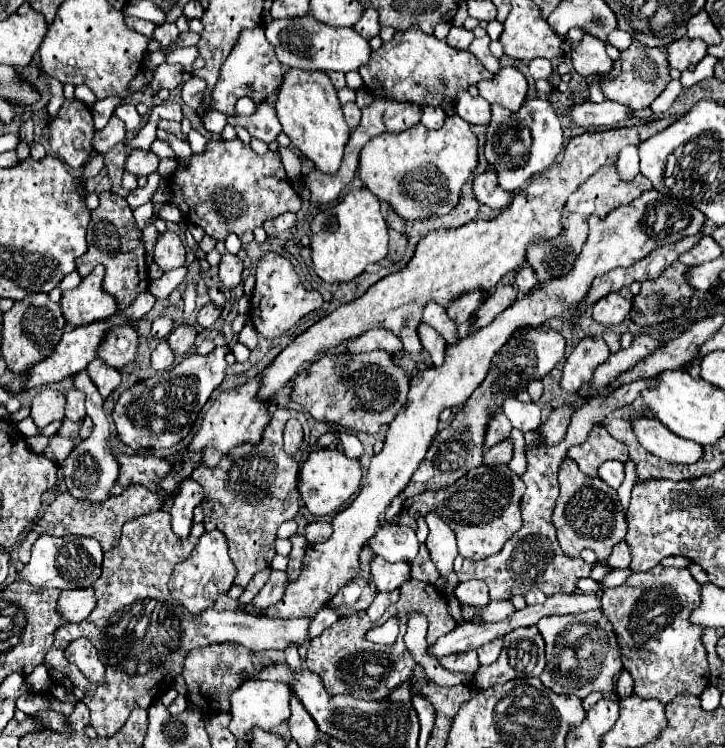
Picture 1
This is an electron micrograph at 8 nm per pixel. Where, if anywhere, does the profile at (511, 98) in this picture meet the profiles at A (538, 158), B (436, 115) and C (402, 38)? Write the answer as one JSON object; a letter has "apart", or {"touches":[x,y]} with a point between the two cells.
{"A":{"touches":[508,107]},"B":"apart","C":{"touches":[484,79]}}

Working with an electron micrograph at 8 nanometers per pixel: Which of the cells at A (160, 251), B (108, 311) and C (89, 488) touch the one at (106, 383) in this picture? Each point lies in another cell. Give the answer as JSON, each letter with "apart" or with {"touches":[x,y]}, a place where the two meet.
{"A":"apart","B":"apart","C":{"touches":[94,384]}}

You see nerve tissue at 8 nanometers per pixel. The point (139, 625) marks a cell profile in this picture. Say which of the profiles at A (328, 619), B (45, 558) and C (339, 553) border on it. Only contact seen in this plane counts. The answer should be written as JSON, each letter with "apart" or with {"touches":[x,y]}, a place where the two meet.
{"A":{"touches":[307,629]},"B":{"touches":[100,569]},"C":{"touches":[261,614]}}

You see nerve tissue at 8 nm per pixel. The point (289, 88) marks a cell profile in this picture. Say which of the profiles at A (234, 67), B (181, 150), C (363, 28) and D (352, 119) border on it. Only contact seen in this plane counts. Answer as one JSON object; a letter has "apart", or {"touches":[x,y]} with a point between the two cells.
{"A":{"touches":[279,84]},"B":"apart","C":"apart","D":{"touches":[344,118]}}

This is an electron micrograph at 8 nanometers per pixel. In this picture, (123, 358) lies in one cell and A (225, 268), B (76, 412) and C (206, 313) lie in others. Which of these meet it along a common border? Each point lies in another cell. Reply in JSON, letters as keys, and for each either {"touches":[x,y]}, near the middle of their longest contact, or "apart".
{"A":"apart","B":"apart","C":"apart"}

